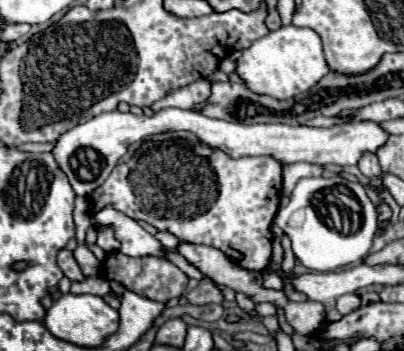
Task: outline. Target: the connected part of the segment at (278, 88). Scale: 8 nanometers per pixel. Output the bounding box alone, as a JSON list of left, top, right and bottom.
[236,24,330,100]

